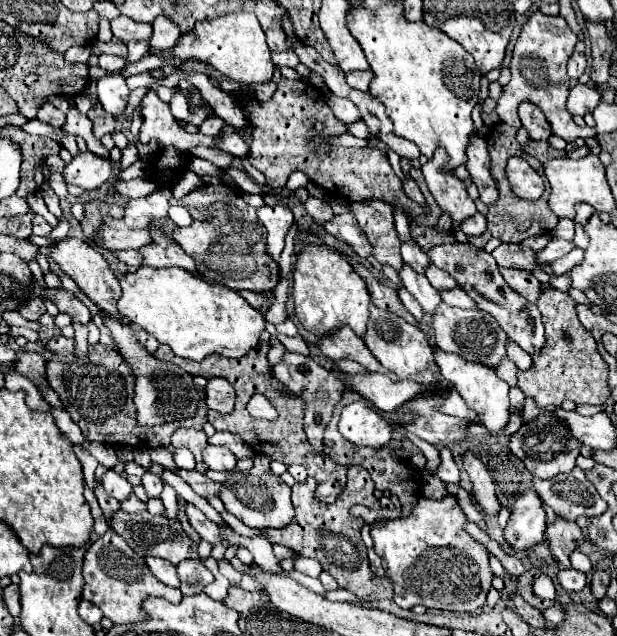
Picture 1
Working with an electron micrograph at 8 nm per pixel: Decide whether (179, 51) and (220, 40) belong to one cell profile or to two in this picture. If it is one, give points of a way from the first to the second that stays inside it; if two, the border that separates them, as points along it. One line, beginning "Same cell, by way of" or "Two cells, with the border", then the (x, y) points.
Same cell, by way of (185, 51), (207, 38)

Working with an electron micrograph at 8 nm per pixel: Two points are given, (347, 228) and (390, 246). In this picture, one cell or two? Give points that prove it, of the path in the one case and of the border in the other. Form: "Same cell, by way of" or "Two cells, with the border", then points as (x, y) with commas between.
Two cells, with the border (351, 210), (353, 218), (356, 218), (358, 225), (366, 233), (366, 237), (371, 245), (371, 254)

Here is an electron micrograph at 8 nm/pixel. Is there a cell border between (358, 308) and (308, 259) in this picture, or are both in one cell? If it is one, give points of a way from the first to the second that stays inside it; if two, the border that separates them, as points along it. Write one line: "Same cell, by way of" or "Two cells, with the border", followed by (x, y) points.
Same cell, by way of (314, 271)

